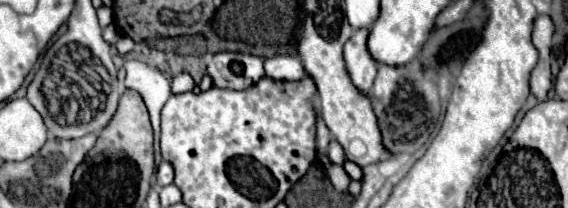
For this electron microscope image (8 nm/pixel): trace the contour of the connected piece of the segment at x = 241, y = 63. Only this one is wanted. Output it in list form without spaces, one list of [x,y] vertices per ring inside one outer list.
[[[218,52],[206,66],[206,74],[212,78],[216,88],[248,90],[264,76],[264,66],[262,60],[252,54]]]

